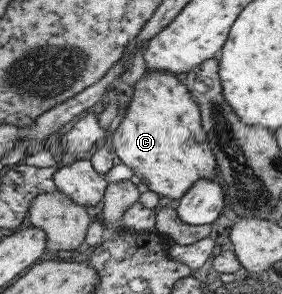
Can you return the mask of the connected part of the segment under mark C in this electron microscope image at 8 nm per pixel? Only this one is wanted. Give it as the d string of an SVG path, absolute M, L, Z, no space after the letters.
M147 71L134 83L124 116L107 138L107 142L115 154L115 161L129 167L133 175L147 186L147 190L157 194L159 198L179 200L197 179L215 177L216 161L200 124L198 105L187 91L185 84L167 71L151 71L151 73Z

